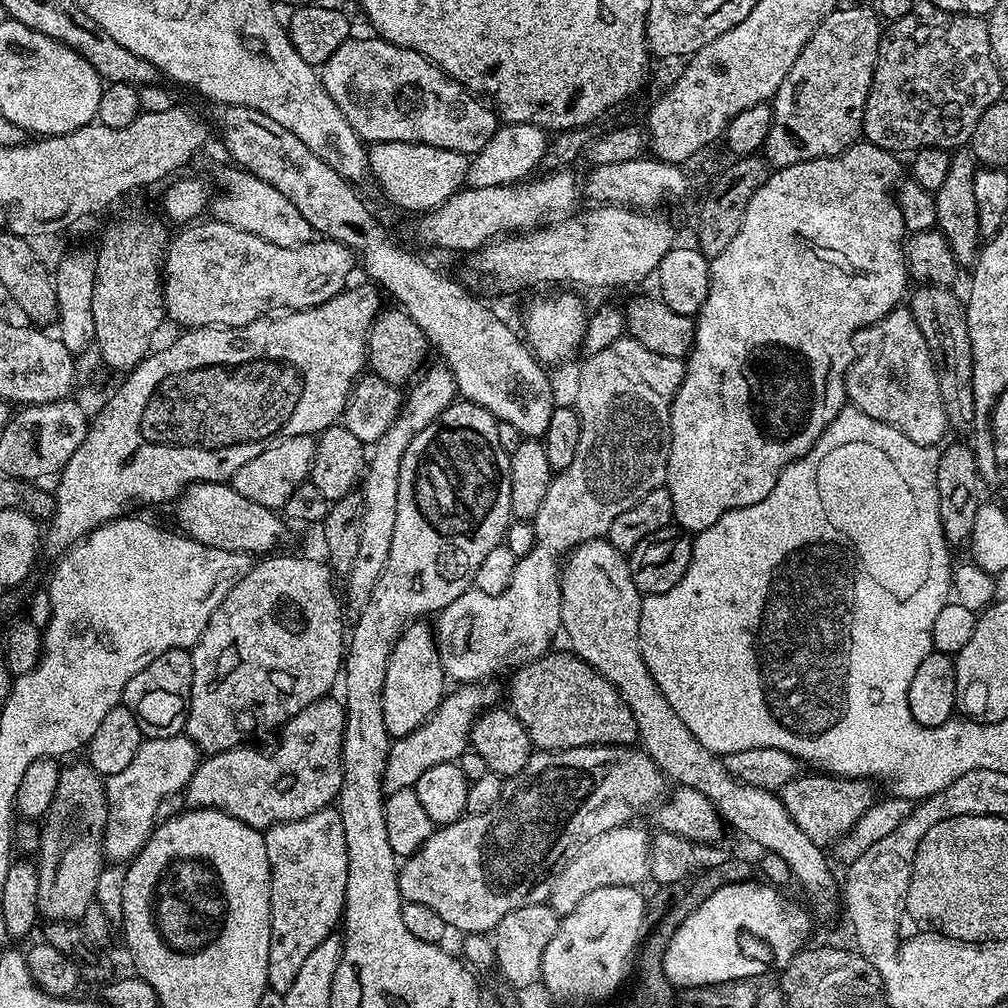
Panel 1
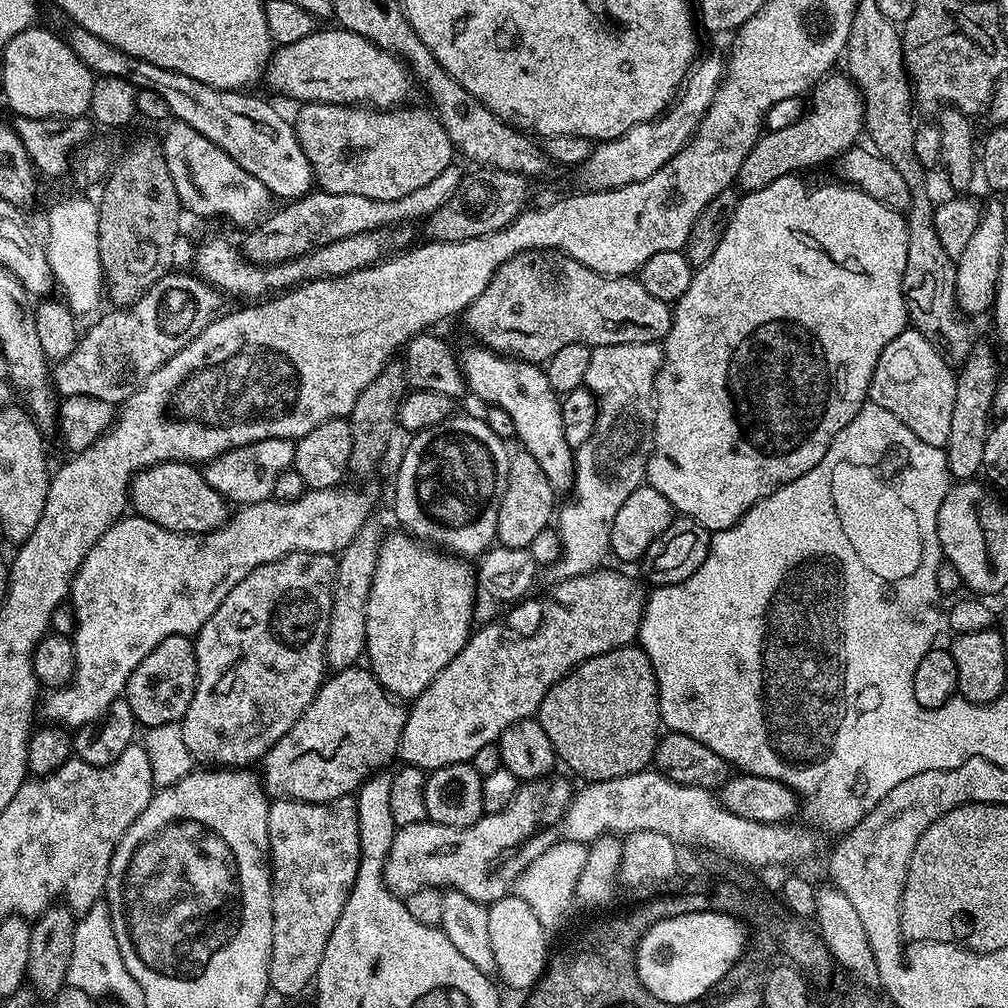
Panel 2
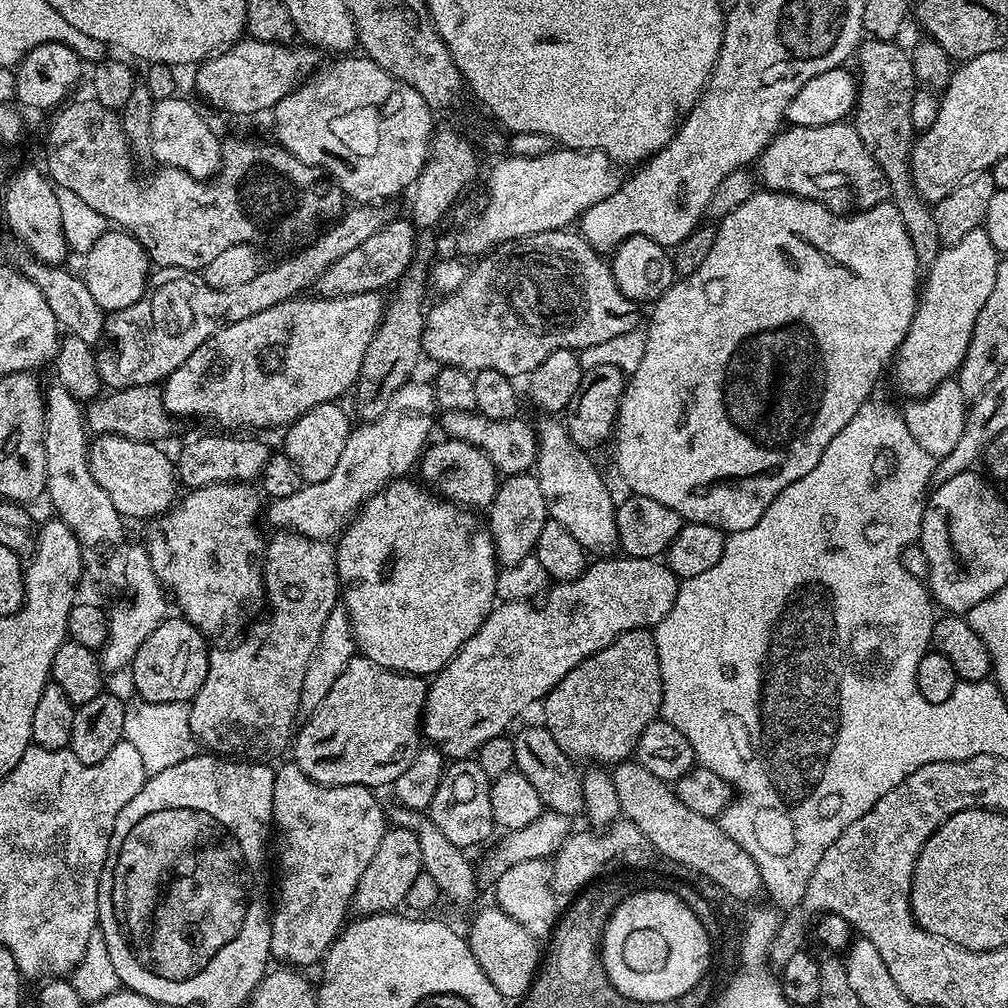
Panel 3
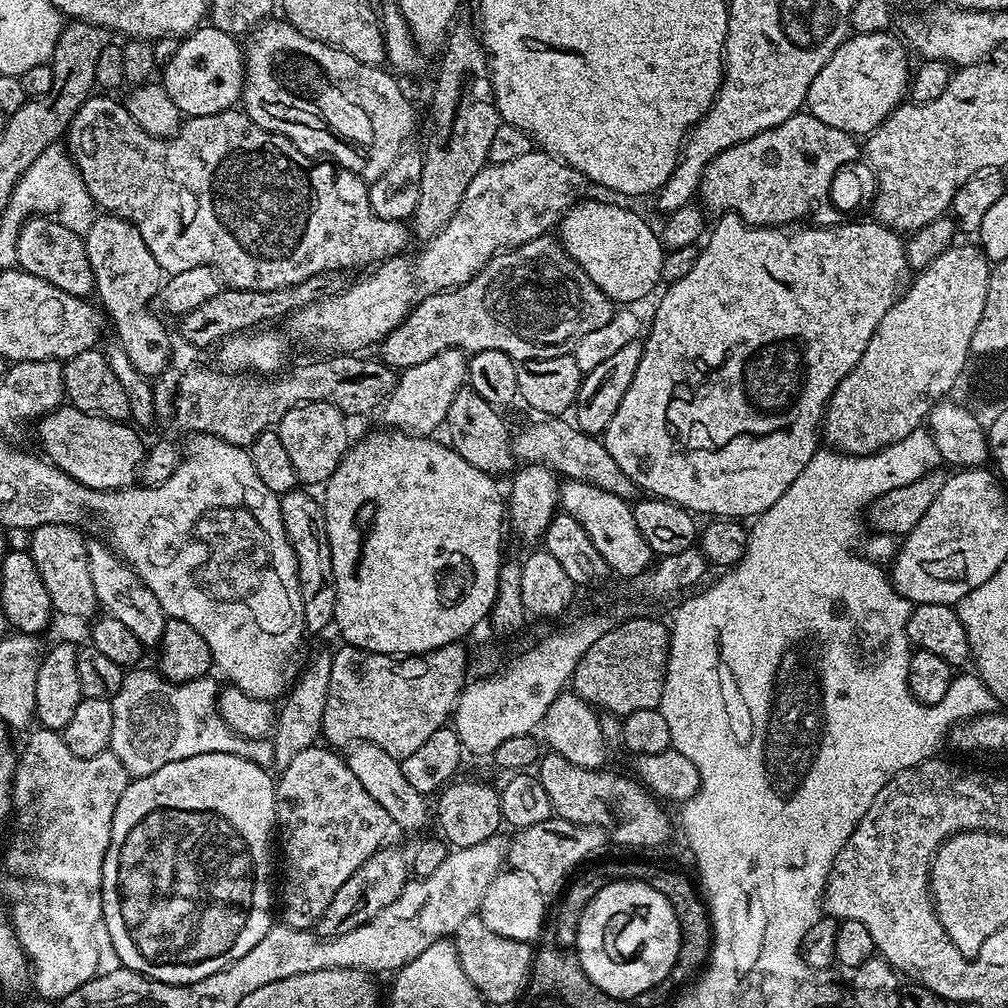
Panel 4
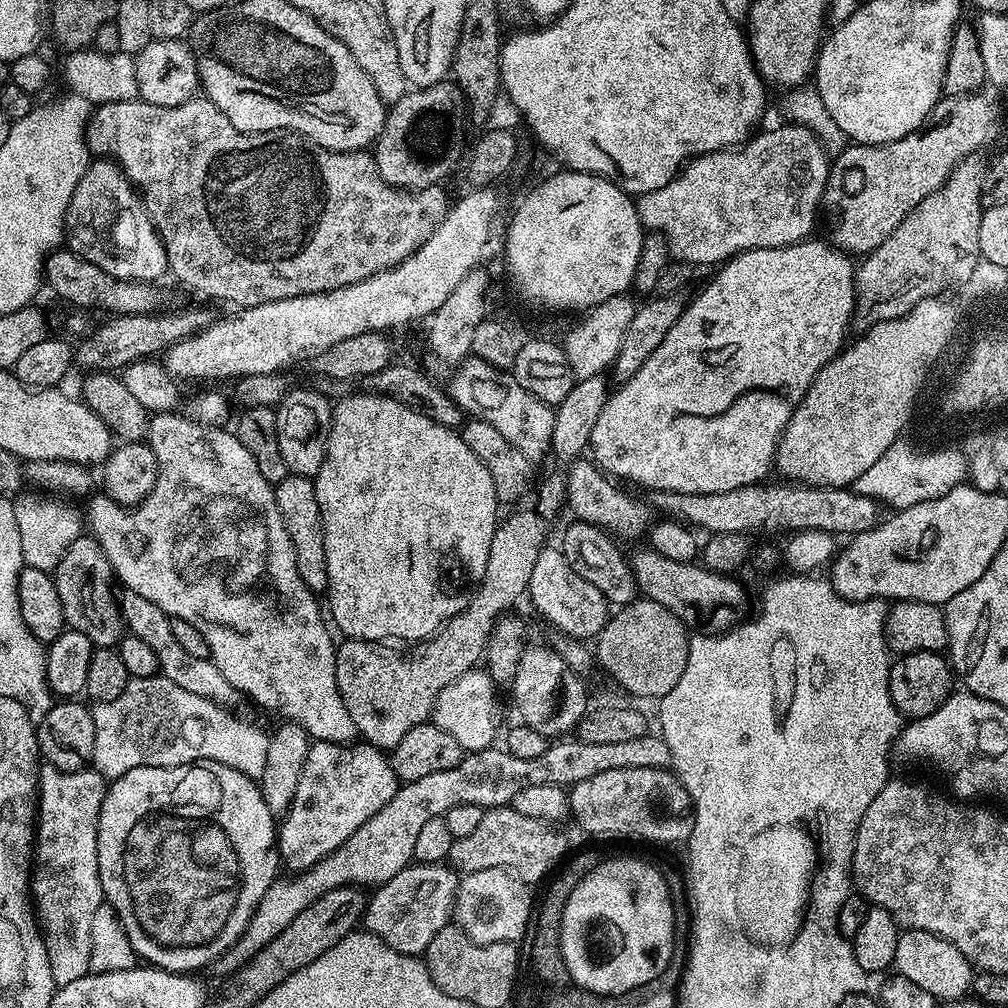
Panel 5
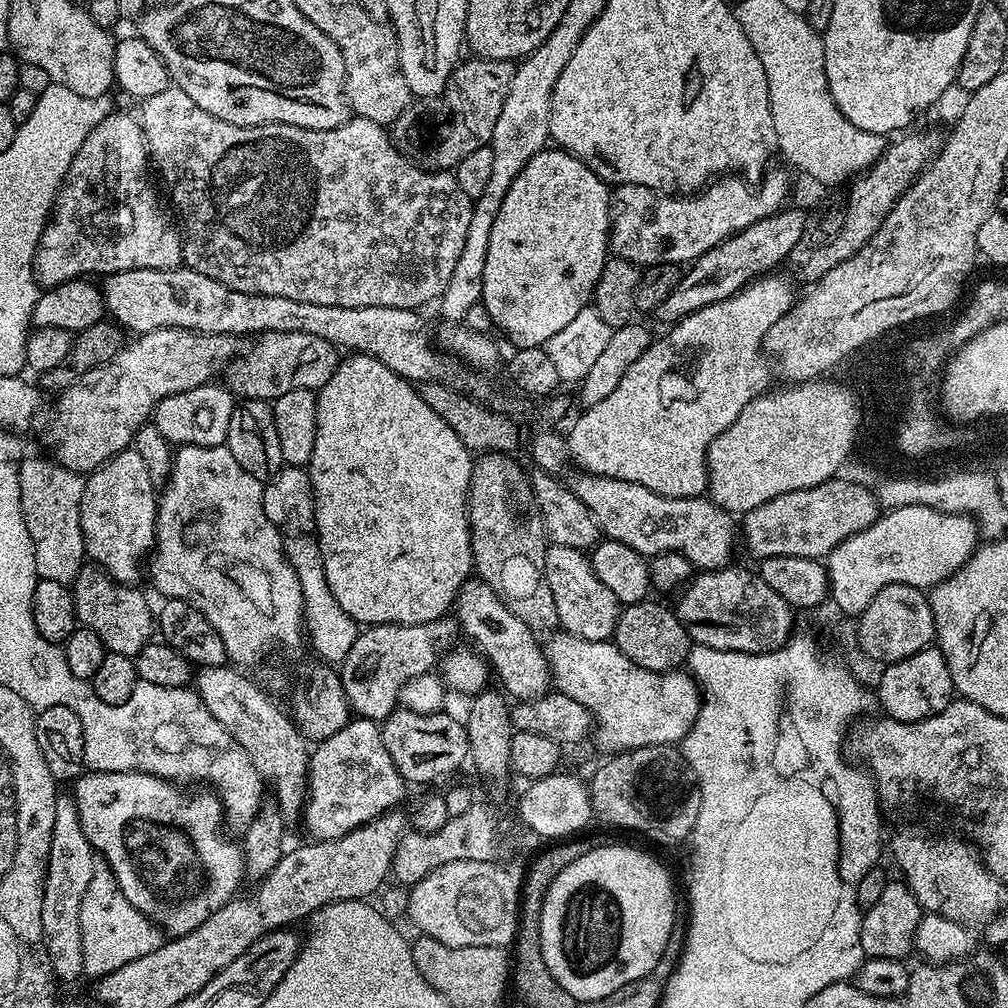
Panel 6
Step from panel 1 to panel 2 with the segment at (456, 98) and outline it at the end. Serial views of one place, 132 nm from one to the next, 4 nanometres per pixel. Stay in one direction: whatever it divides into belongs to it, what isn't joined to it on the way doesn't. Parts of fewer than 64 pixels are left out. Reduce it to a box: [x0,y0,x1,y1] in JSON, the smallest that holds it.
[266,30,414,110]

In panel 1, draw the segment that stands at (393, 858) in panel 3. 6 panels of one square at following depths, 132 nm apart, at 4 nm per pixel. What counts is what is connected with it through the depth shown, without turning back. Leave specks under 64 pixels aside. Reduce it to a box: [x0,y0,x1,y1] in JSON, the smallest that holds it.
[399,744,666,934]

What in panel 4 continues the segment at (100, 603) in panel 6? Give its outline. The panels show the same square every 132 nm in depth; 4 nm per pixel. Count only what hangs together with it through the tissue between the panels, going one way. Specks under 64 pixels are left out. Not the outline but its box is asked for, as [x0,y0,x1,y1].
[27,524,98,621]

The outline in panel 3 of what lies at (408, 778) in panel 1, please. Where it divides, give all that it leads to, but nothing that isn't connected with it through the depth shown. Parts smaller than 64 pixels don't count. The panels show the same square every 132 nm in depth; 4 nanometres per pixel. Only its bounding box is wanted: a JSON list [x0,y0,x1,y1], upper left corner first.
[422,554,681,757]

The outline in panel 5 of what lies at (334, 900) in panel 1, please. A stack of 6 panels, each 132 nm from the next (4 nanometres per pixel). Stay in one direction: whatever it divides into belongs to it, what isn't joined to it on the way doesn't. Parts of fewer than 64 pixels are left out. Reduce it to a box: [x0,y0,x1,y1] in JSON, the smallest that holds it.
[278,741,398,873]

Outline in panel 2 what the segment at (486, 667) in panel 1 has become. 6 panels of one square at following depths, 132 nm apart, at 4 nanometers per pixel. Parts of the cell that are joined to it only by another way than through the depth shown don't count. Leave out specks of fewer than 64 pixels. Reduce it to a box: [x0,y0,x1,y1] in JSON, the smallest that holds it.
[550,343,664,580]

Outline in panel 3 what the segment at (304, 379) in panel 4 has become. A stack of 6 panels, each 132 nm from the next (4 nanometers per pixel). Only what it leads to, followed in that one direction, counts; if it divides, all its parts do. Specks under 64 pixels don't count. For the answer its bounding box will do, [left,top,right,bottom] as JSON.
[84,384,177,442]

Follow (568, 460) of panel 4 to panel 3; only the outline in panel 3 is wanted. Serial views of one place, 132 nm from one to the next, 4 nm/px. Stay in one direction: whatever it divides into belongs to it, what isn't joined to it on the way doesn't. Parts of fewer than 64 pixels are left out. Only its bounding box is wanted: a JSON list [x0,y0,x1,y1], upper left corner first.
[438,408,538,476]

